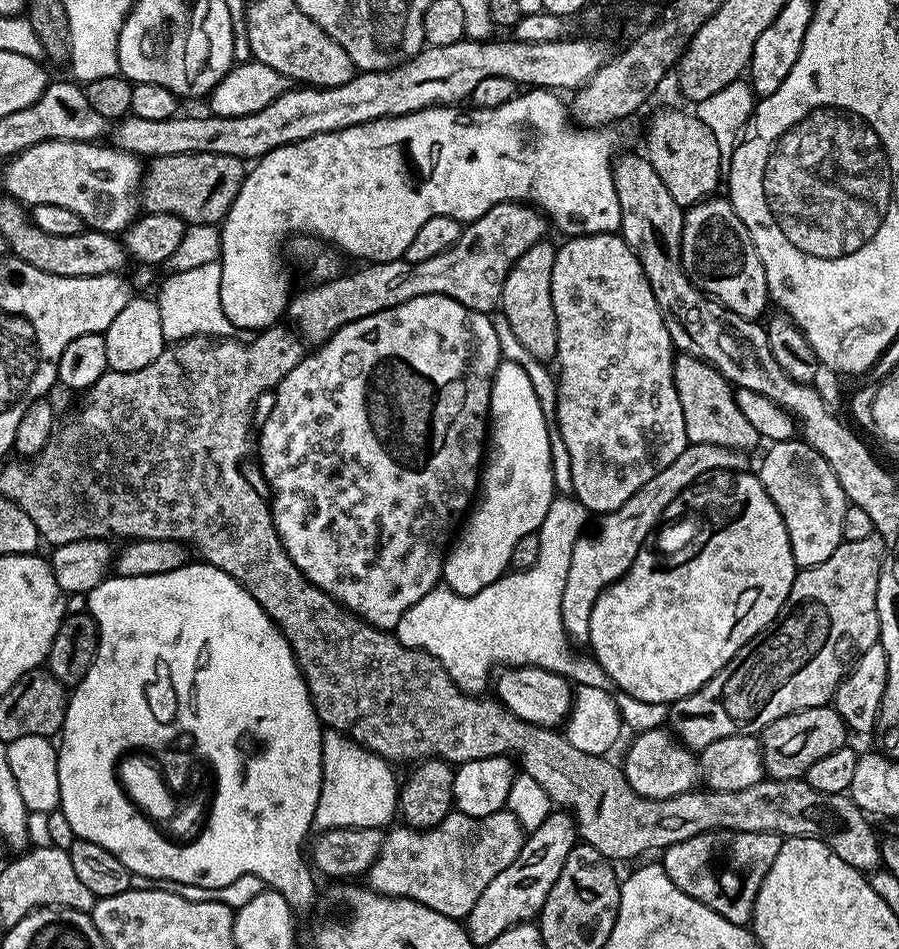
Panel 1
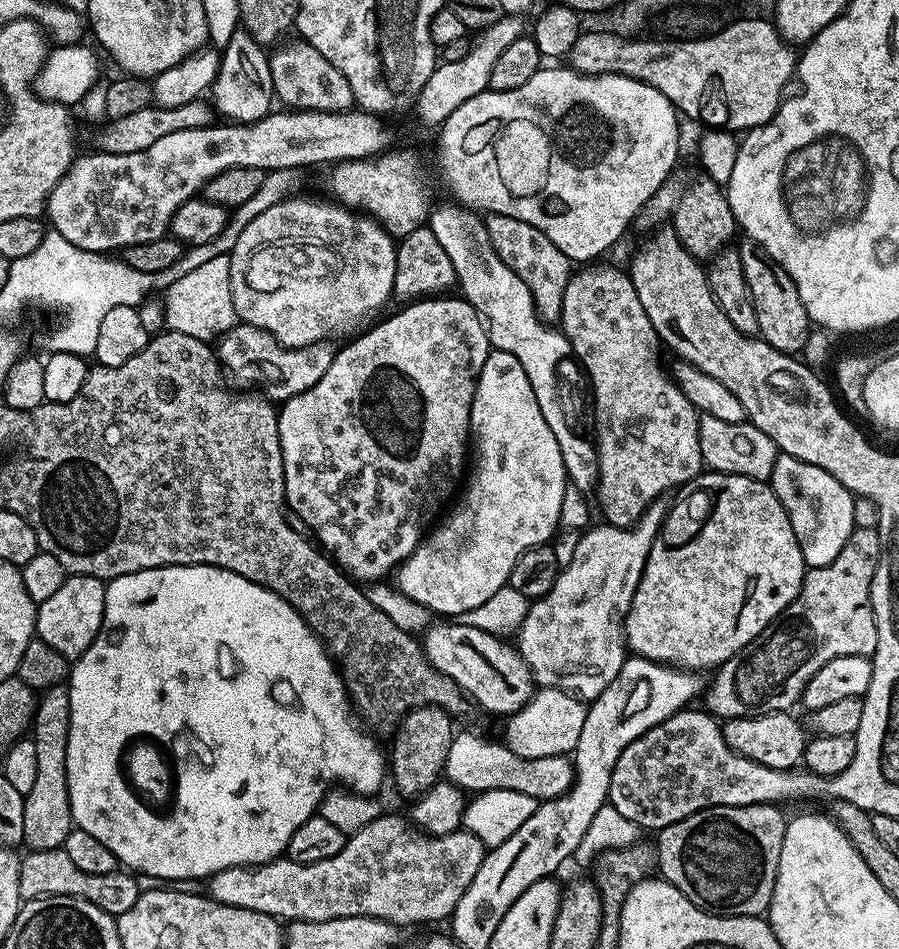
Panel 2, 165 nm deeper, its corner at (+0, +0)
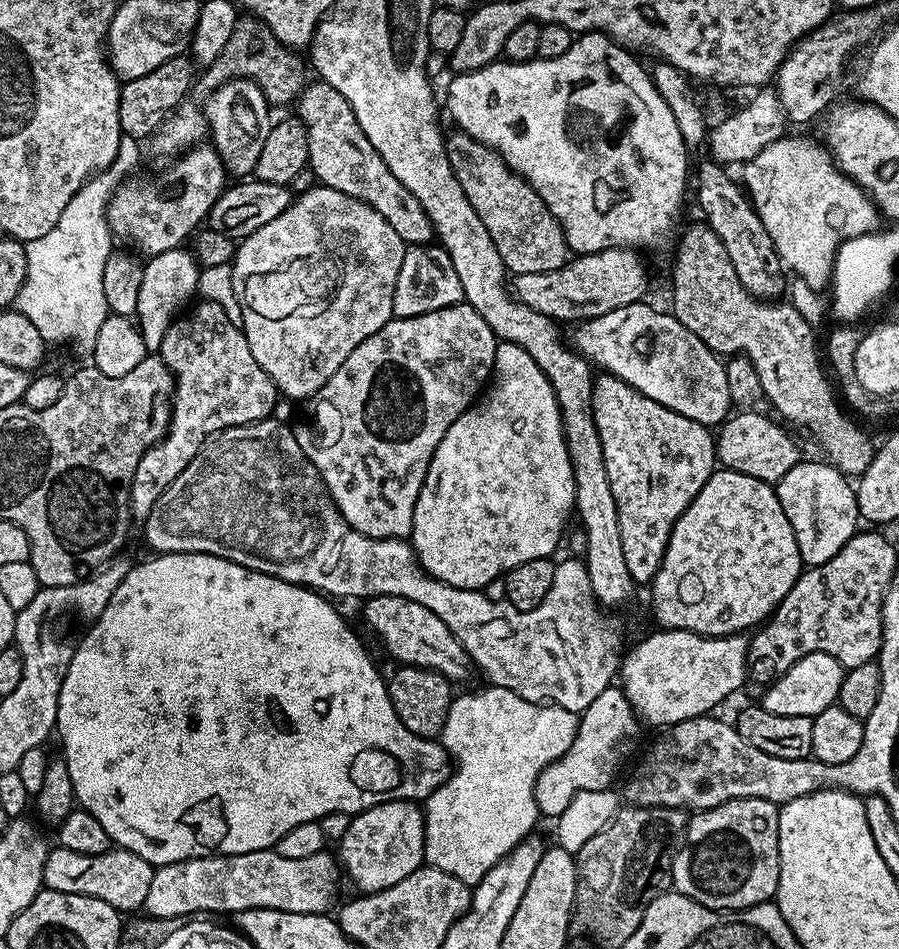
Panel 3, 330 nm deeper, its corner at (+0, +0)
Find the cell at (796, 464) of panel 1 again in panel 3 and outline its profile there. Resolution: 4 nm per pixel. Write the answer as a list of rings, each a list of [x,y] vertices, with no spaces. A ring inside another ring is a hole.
[[[801,459],[774,487],[778,502],[782,502],[782,510],[786,510],[786,518],[790,518],[800,558],[805,565],[830,562],[830,558],[834,558],[834,554],[838,554],[838,550],[856,535],[860,511],[856,505],[855,487],[849,477],[843,476],[831,464]]]

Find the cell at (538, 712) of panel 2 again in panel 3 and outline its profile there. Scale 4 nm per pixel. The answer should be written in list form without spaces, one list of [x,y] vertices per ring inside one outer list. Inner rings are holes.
[[[484,686],[481,692],[457,695],[452,701],[444,729],[438,737],[454,767],[434,794],[423,801],[424,864],[446,874],[454,874],[463,884],[475,886],[502,858],[509,856],[516,845],[533,831],[540,816],[536,805],[538,774],[550,766],[574,742],[580,725],[577,713],[557,704],[535,704],[505,688]]]

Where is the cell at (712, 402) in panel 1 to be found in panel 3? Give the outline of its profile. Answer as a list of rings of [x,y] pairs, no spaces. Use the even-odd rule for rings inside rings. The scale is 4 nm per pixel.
[[[760,410],[737,411],[719,425],[718,435],[715,437],[716,459],[727,471],[746,474],[750,478],[758,478],[775,486],[784,475],[794,470],[794,466],[800,463],[802,453],[796,445],[795,438],[787,432],[789,429],[783,423],[777,422],[771,415],[763,416],[756,411]]]

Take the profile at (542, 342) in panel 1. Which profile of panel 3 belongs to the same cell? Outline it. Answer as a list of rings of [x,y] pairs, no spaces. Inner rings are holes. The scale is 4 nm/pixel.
[[[456,130],[444,145],[450,166],[470,198],[470,206],[482,218],[482,226],[490,230],[498,254],[502,254],[505,269],[512,274],[534,274],[558,270],[570,259],[570,249],[559,222],[550,214],[546,202],[492,148]]]

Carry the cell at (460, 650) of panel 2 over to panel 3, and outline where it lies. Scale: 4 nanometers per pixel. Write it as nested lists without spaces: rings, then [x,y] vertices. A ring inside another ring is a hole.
[[[369,596],[363,604],[365,622],[384,643],[385,650],[394,659],[400,660],[396,662],[414,668],[429,668],[453,682],[470,679],[472,672],[474,676],[473,662],[462,642],[458,642],[458,638],[450,634],[450,626],[446,626],[438,614],[426,610],[426,606],[401,596]]]

